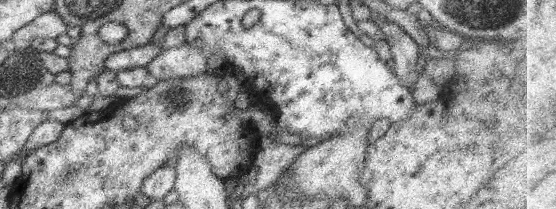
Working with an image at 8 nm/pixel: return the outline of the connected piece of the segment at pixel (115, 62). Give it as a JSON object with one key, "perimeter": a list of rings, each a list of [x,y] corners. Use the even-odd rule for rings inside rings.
{"perimeter":[[[163,40],[158,43],[149,42],[141,47],[126,49],[105,60],[105,70],[117,73],[121,70],[147,67],[153,58],[157,58],[162,52]]]}

